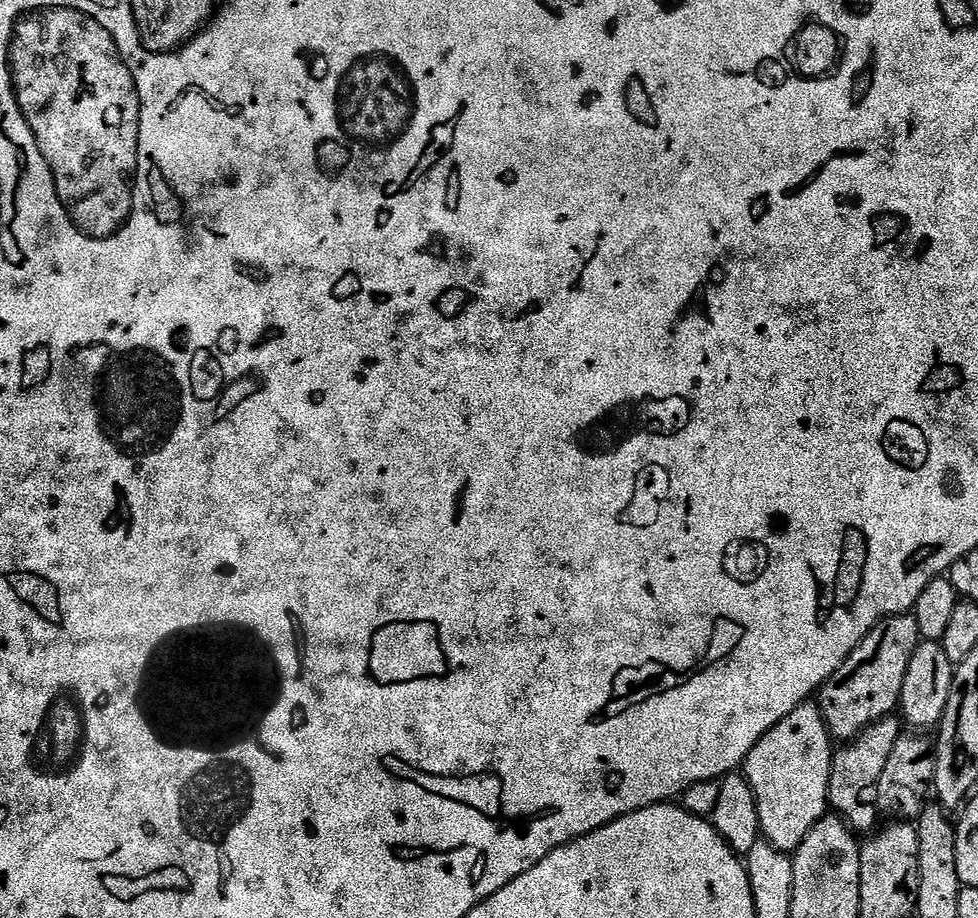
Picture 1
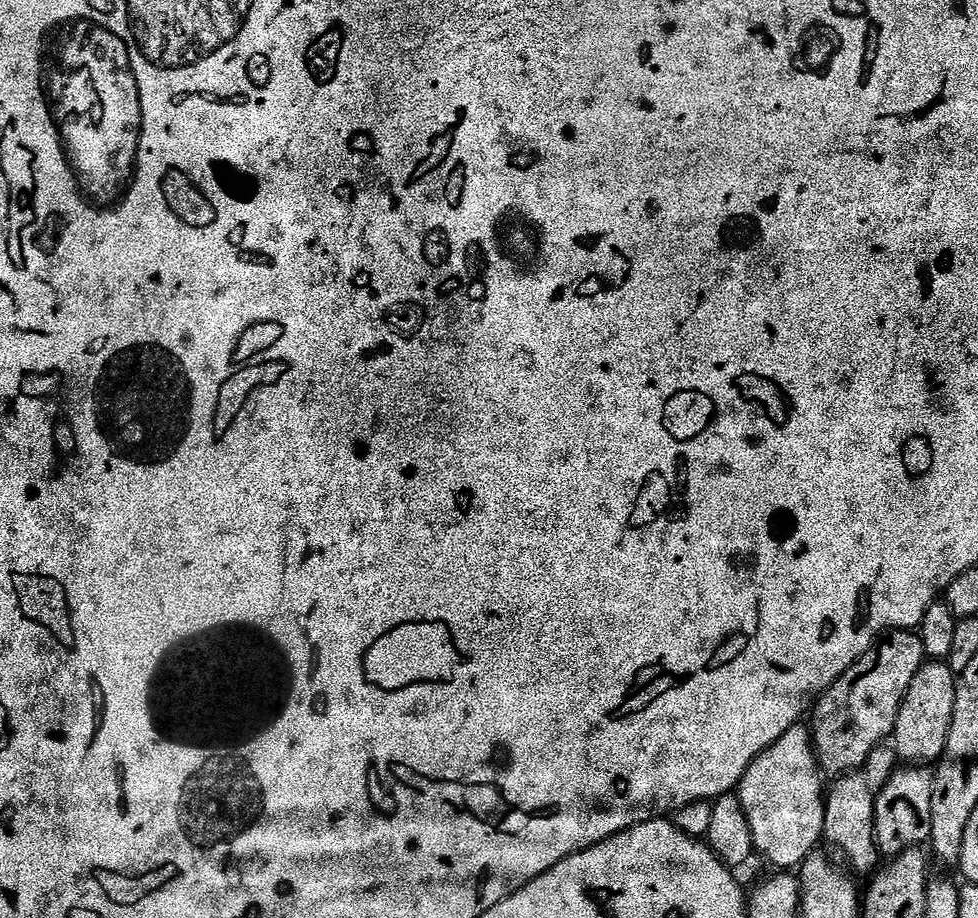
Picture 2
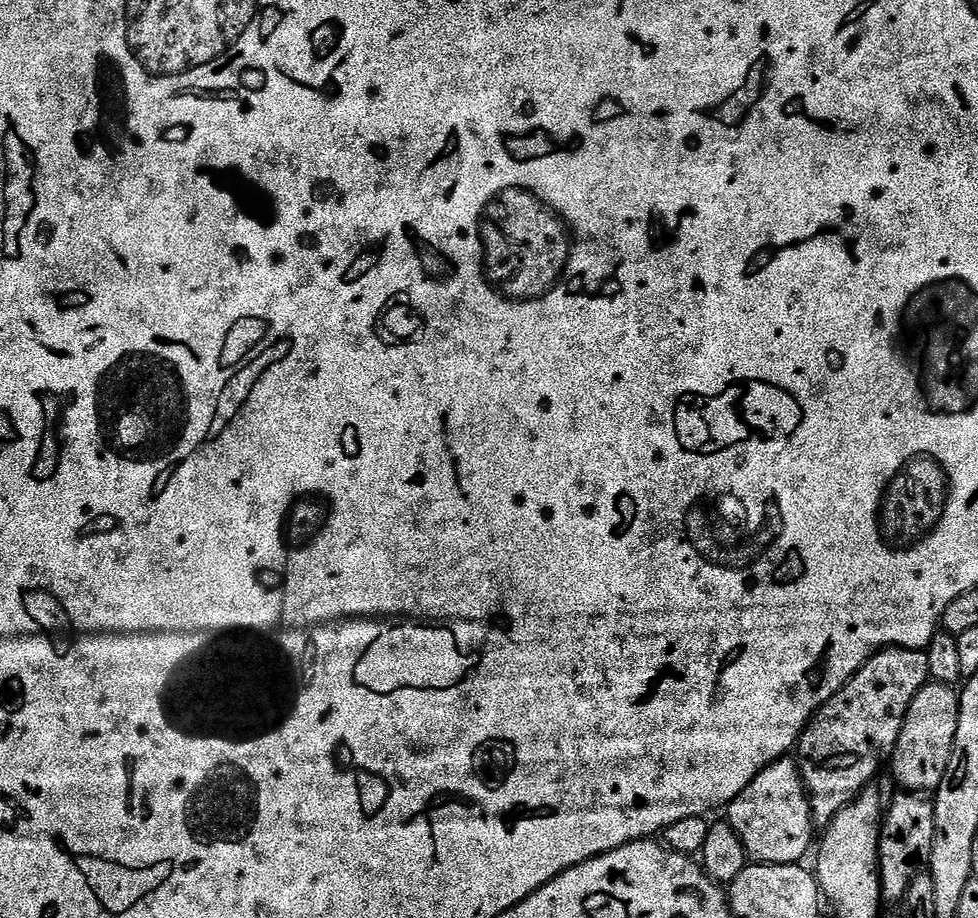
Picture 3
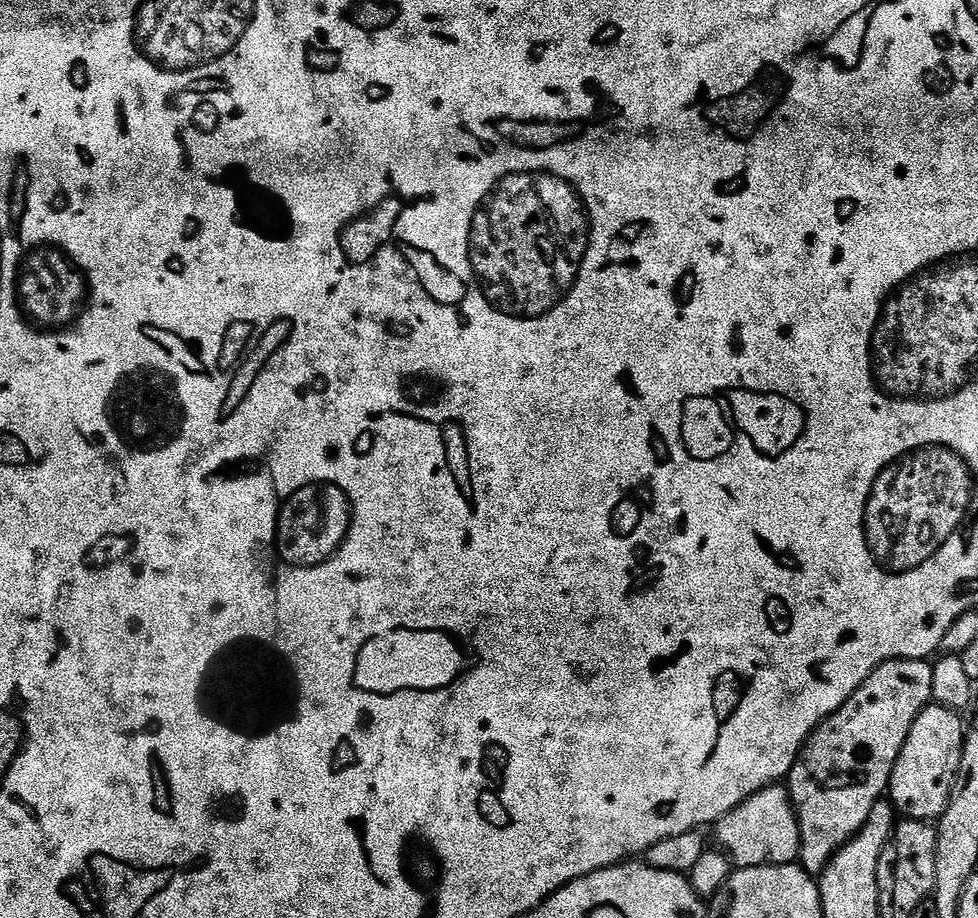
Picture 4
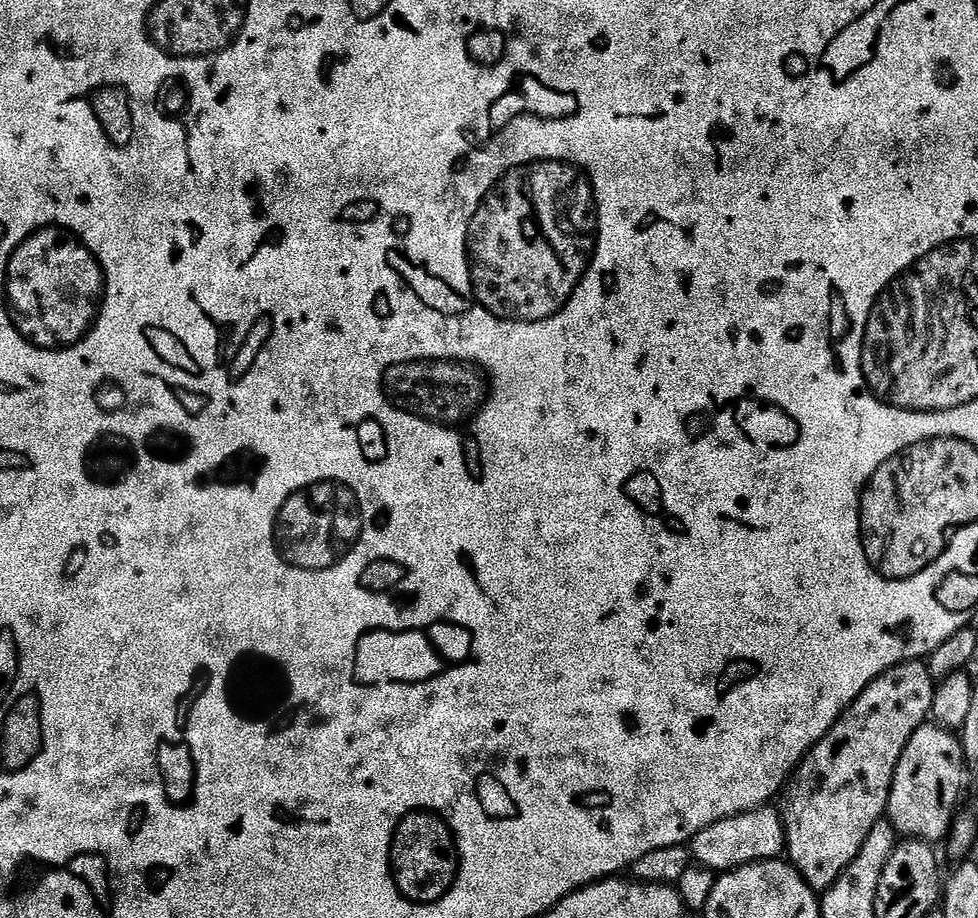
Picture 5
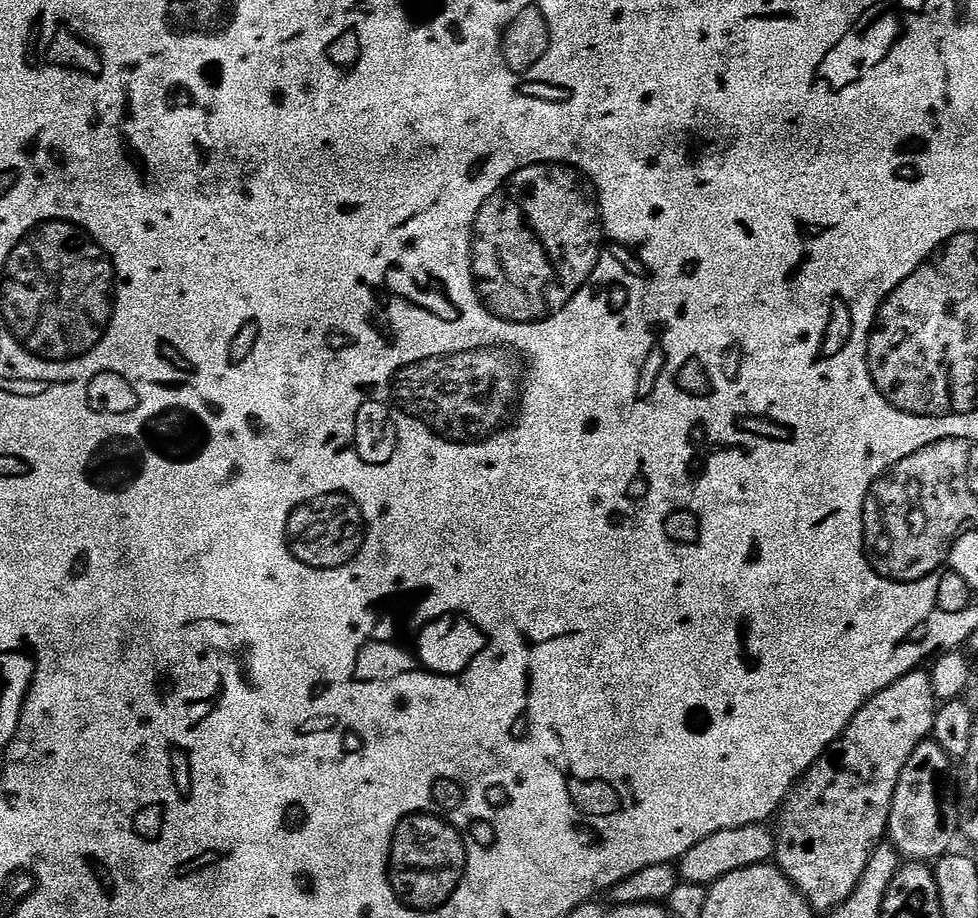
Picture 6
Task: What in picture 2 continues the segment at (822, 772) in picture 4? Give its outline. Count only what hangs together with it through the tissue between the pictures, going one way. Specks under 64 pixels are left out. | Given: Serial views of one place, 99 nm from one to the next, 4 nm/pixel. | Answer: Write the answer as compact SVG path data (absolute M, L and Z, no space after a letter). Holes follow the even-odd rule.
M912 630L885 632L874 646L870 646L870 650L866 650L866 654L862 654L858 662L854 662L854 666L850 666L850 670L846 670L846 674L842 674L842 678L838 678L838 682L834 682L824 691L824 695L811 709L810 731L812 746L816 750L816 761L827 775L829 772L832 778L839 778L847 772L856 771L864 765L866 758L870 758L870 754L879 744L885 743L891 737L898 710L906 698L906 690L910 690L914 674L918 674L925 662L924 647L919 634Z

